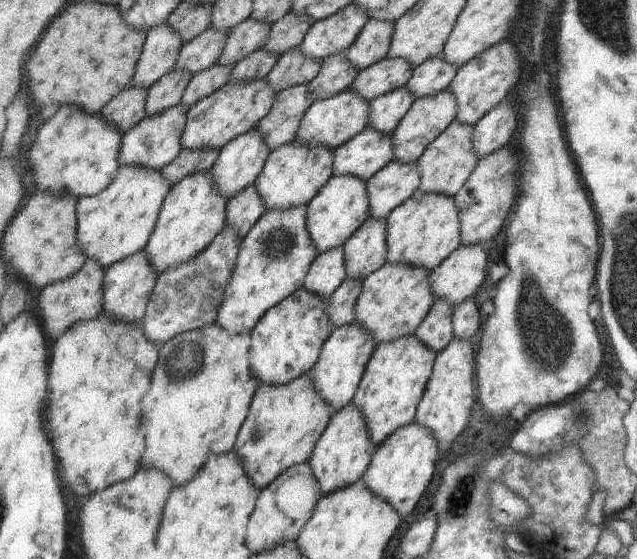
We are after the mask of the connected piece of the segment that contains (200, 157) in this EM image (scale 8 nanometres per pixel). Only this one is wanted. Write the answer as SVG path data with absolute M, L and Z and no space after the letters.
M208 146L182 150L168 166L164 166L162 175L174 185L187 175L210 170L215 164L219 149Z

